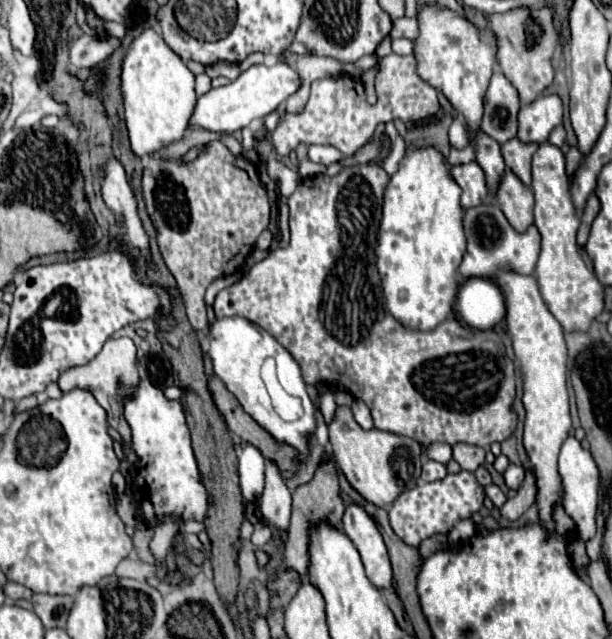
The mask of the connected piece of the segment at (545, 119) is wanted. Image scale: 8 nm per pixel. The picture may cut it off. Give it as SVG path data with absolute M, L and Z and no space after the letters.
M544 95L534 105L524 105L518 113L518 141L544 143L550 131L562 123L562 101L558 95Z

